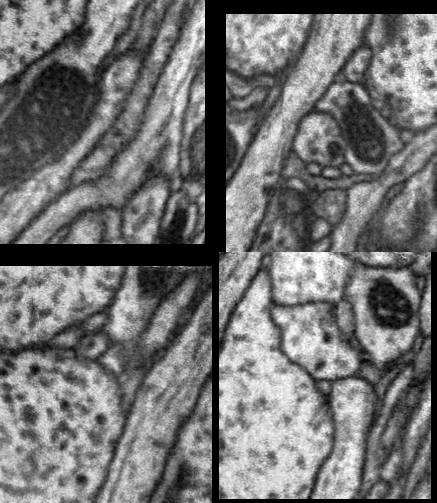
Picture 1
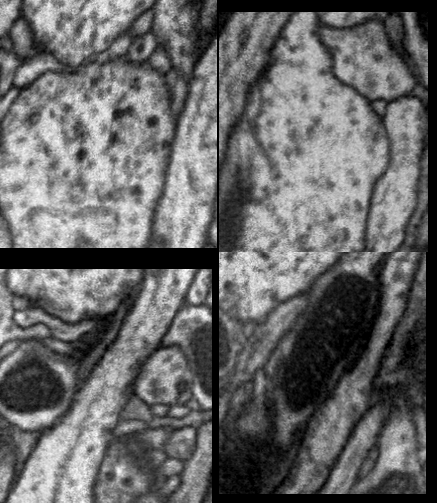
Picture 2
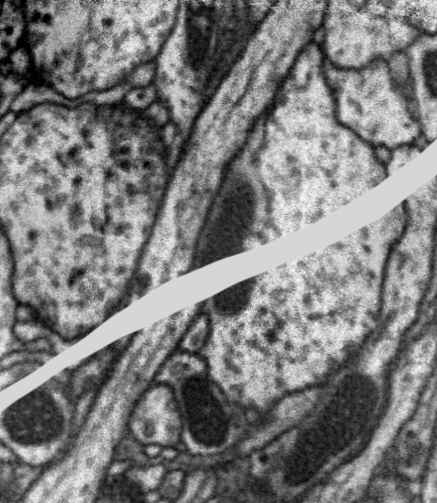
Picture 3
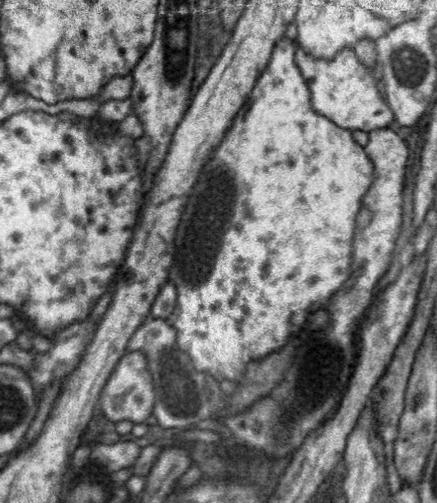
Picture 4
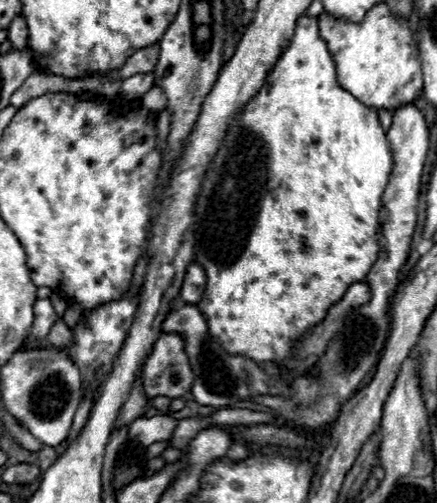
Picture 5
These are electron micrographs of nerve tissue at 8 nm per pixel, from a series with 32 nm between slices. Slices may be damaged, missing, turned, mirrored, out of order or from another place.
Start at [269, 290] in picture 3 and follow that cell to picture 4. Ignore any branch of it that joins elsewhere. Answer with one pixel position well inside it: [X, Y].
[257, 248]

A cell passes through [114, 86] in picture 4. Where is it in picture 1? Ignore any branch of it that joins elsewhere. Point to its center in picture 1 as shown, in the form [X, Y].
[98, 321]

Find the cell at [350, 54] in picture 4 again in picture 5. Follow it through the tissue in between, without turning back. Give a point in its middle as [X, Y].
[377, 56]

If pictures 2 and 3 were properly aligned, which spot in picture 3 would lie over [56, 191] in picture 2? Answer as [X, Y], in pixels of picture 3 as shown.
[55, 213]

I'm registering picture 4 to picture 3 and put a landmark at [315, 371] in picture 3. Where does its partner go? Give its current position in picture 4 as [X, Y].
[274, 335]

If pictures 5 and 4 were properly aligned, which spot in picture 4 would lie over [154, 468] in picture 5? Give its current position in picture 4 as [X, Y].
[118, 495]

